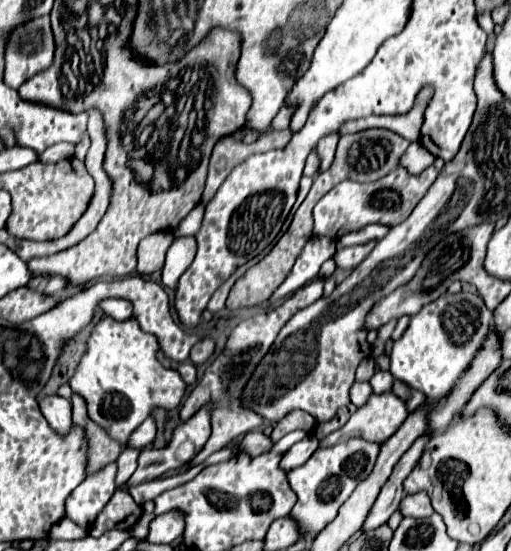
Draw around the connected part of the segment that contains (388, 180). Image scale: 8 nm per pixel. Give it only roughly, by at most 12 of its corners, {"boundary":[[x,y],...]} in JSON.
{"boundary":[[404,167],[342,181],[313,209],[313,234],[336,241],[362,221],[394,227],[436,181]]}

